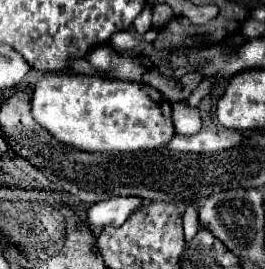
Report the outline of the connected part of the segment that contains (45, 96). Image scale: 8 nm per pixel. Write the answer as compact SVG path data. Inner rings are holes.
M47 74L39 78L35 94L33 94L33 118L39 126L43 126L55 140L91 154L139 154L149 150L159 150L171 142L175 136L173 120L171 120L171 104L169 100L157 92L155 88L147 88L147 84L123 82L123 80L105 80L99 76L85 74Z

